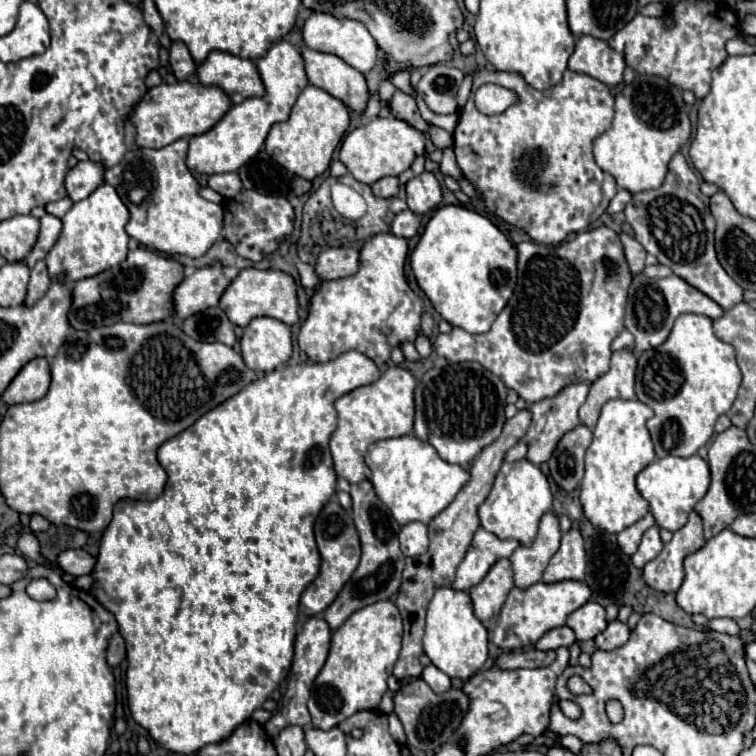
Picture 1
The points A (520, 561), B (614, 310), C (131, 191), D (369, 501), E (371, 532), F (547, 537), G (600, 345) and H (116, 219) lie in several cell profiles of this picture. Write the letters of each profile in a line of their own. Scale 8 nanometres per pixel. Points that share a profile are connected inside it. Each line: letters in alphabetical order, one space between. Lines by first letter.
A F
B G
C
D E
H

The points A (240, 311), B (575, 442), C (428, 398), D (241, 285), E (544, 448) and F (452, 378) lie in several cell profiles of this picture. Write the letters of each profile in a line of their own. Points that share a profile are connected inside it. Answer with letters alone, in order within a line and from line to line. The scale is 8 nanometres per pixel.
A D
B
C F
E

